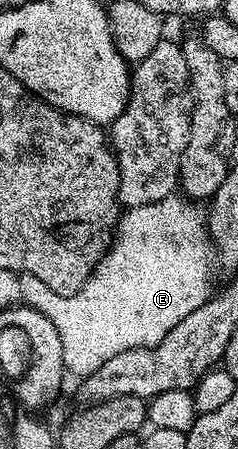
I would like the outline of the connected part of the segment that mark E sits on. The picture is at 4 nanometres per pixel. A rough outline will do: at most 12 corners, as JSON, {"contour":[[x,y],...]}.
{"contour":[[205,210],[121,216],[77,293],[19,274],[76,379],[208,300]]}

